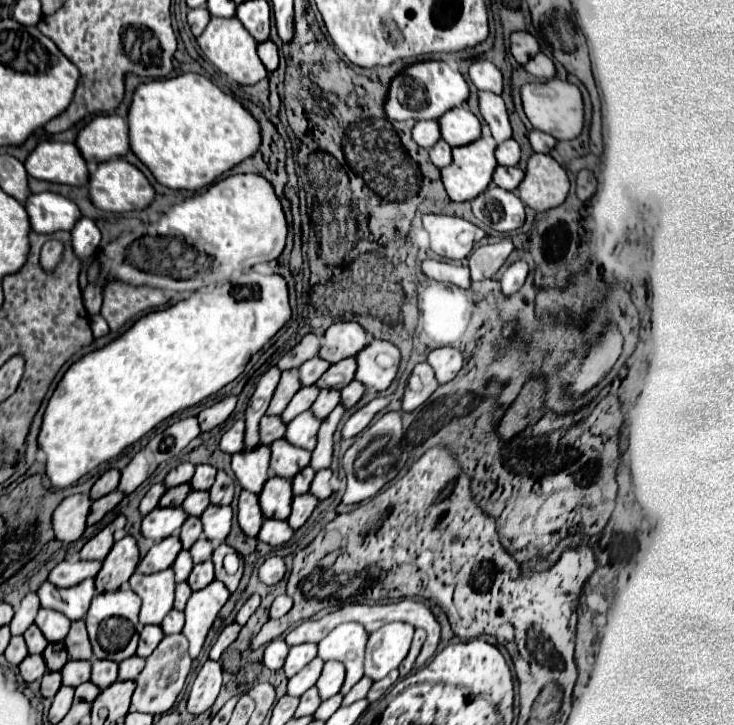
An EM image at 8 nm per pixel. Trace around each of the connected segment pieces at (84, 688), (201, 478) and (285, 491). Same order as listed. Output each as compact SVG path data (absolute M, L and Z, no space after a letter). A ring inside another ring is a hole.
M91 681L82 683L75 689L75 701L87 701L87 703L91 703L100 692L101 690Z
M197 465L195 473L191 477L191 489L203 489L203 491L209 489L213 485L215 473L217 473L217 469L211 465Z
M269 477L265 481L265 487L259 493L259 505L265 517L273 519L287 519L289 505L291 505L293 493L291 493L291 481L285 477Z

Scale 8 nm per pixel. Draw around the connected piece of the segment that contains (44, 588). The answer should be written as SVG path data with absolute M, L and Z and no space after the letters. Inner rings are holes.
M85 579L77 587L67 587L67 589L53 587L53 583L43 581L37 589L37 597L41 601L41 607L61 611L71 621L85 617L93 595L95 595L93 579Z

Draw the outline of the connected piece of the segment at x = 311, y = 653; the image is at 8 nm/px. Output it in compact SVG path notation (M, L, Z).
M303 643L303 645L295 645L289 649L287 659L283 663L283 671L285 677L293 677L299 669L305 667L305 663L309 663L313 657L317 655L317 645L315 643Z

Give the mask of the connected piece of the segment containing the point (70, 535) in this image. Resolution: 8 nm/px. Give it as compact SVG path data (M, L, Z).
M75 493L75 495L65 497L51 515L51 525L53 525L55 537L65 543L77 541L85 529L85 519L87 519L89 507L91 507L89 495Z

